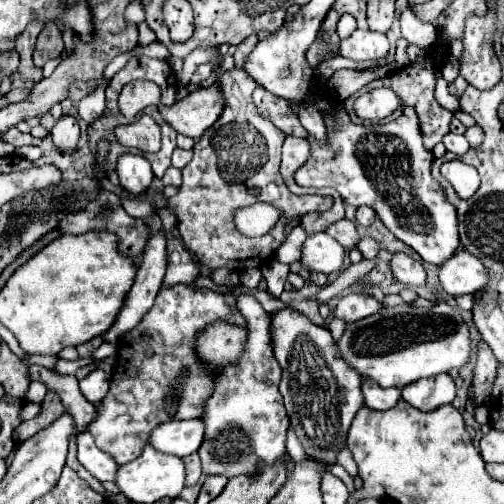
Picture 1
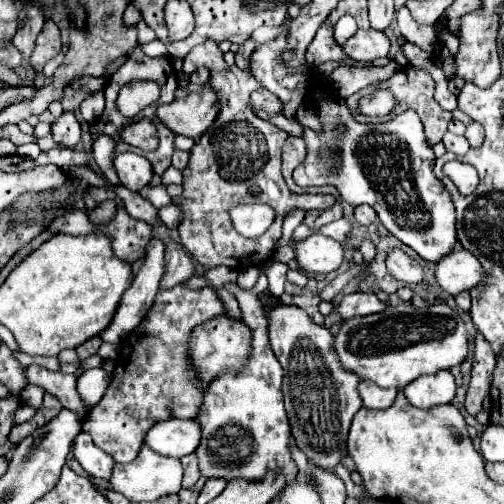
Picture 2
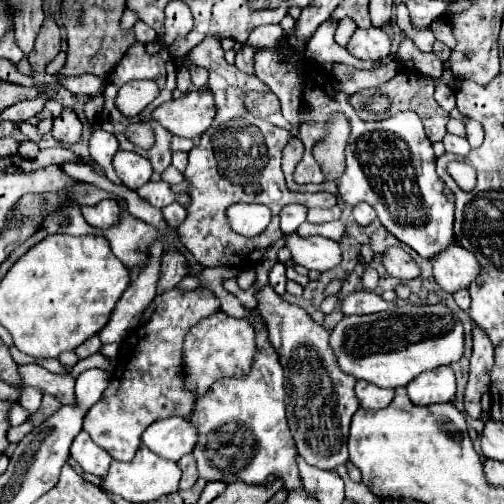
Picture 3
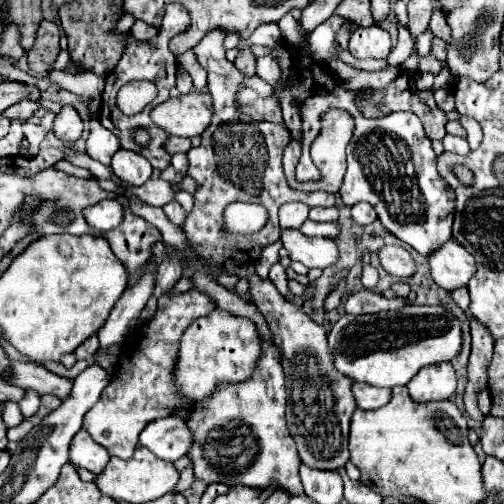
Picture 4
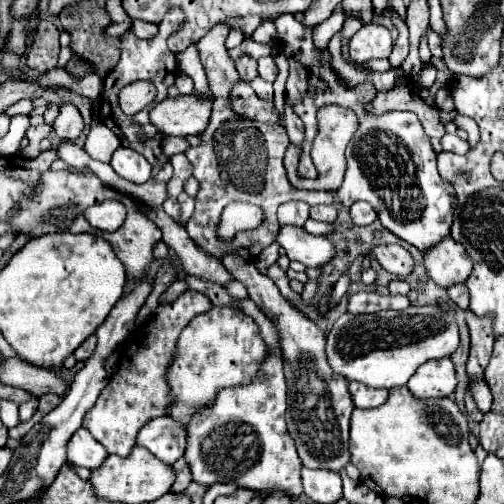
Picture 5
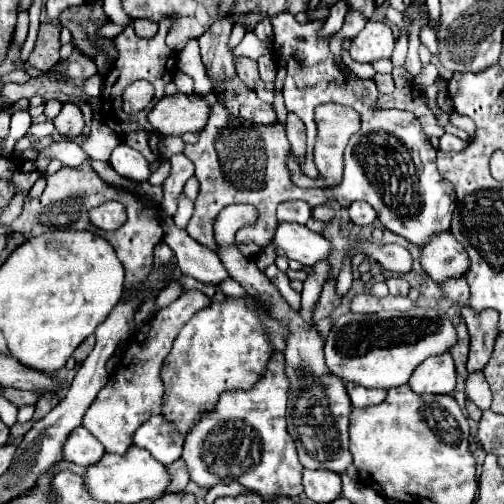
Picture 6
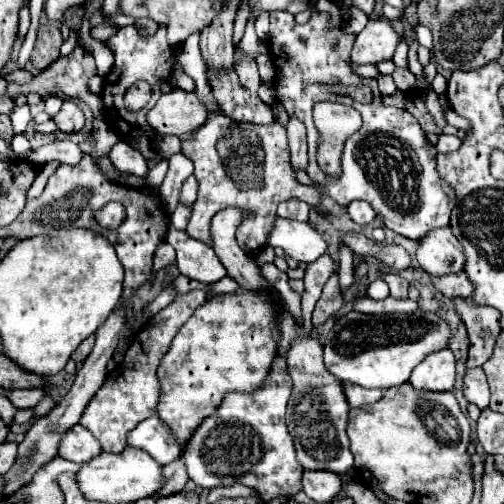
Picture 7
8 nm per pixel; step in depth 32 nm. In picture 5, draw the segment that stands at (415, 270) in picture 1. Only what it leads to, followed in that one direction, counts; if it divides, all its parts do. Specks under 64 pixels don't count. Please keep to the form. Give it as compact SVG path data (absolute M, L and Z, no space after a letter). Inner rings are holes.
M390 244L390 246L376 246L370 254L374 254L380 262L380 266L390 272L396 274L400 278L408 276L414 270L414 260L410 256L408 250L404 250L398 244Z

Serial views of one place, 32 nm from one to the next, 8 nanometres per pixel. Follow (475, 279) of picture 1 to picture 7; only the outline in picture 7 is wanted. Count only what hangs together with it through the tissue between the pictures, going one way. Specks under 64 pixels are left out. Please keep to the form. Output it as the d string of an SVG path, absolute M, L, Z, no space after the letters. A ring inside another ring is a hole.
M450 228L432 230L418 242L418 262L430 276L458 274L464 270L464 248Z

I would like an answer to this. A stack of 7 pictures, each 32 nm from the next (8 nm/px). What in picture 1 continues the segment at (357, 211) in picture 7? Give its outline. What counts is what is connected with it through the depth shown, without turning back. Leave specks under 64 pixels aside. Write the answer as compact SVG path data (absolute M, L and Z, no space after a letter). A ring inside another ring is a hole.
M360 206L360 208L356 210L356 222L358 222L360 226L370 226L374 220L376 220L376 212L374 212L372 208Z

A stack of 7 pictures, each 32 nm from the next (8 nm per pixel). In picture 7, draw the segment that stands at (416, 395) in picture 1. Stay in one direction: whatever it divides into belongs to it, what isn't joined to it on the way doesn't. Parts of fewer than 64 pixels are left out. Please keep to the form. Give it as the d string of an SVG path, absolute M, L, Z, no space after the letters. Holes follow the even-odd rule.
M450 348L426 356L408 380L416 390L450 392L454 388L454 356Z

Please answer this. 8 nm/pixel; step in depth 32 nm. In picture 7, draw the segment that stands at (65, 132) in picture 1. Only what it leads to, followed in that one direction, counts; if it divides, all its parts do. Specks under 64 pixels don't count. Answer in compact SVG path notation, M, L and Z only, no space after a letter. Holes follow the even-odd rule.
M66 100L62 104L62 110L52 120L56 122L56 128L66 134L74 134L84 128L84 114L82 114L80 106L74 104L72 100Z

